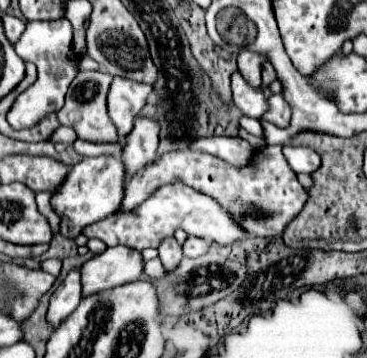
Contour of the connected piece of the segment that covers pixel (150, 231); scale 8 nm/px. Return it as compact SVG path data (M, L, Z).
M171 183L155 189L155 193L151 193L151 197L141 205L137 205L135 209L117 211L107 219L101 219L85 227L81 233L87 239L93 239L93 237L101 239L107 247L127 245L143 251L145 247L159 247L159 243L165 237L171 237L179 227L187 235L211 239L219 245L231 245L235 239L245 235L243 229L239 229L239 225L233 225L233 223L235 221L229 221L227 213L223 213L223 209L215 205L215 201L211 201L209 197L203 197L203 193L195 193L195 189L187 189L185 185L179 185L179 183Z

